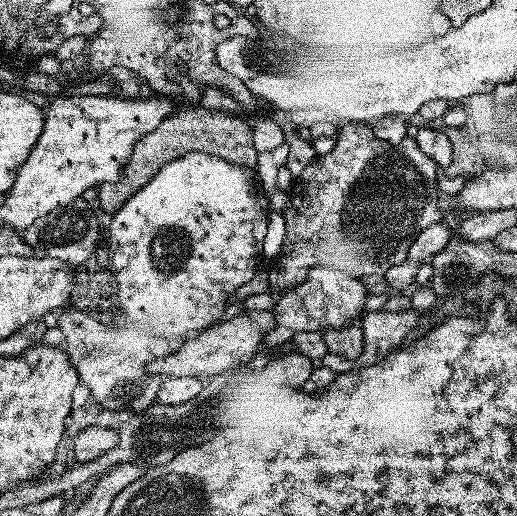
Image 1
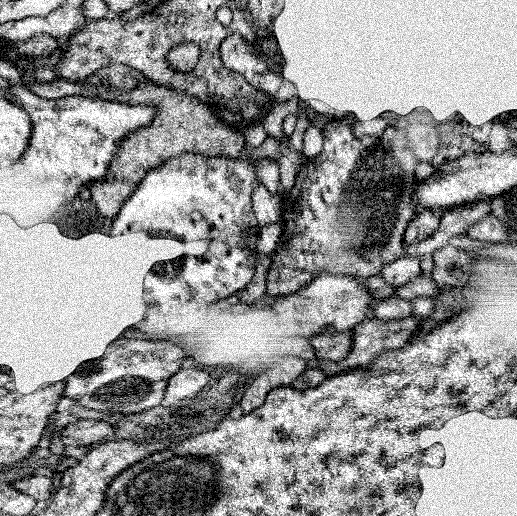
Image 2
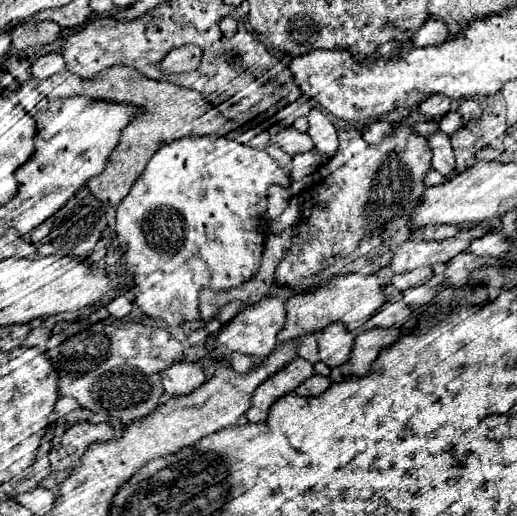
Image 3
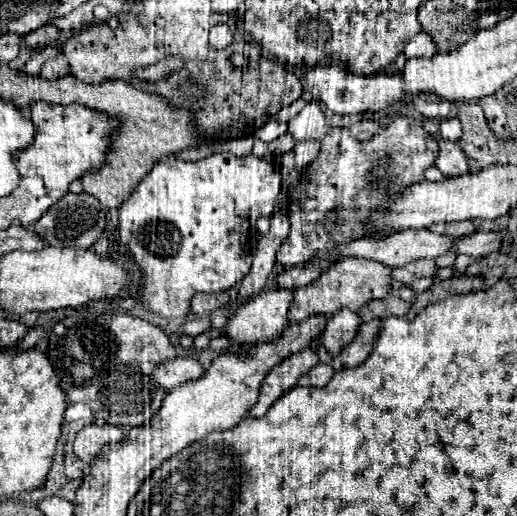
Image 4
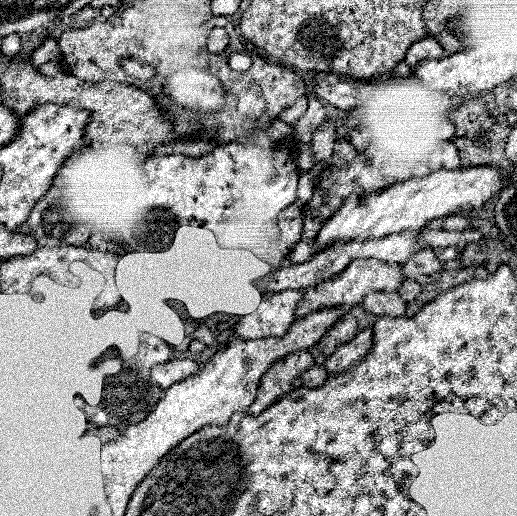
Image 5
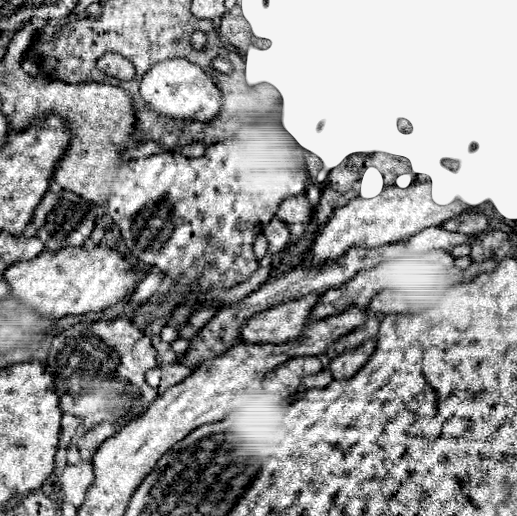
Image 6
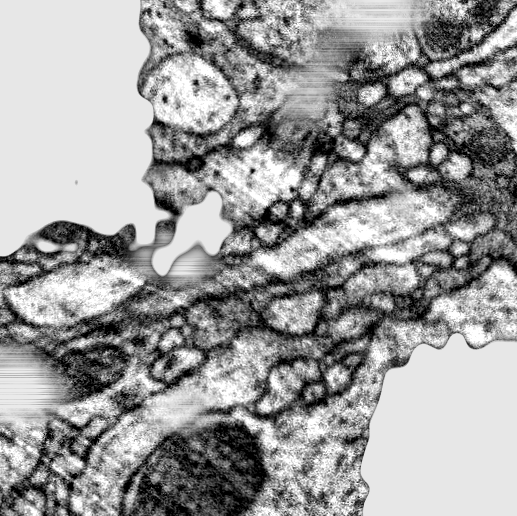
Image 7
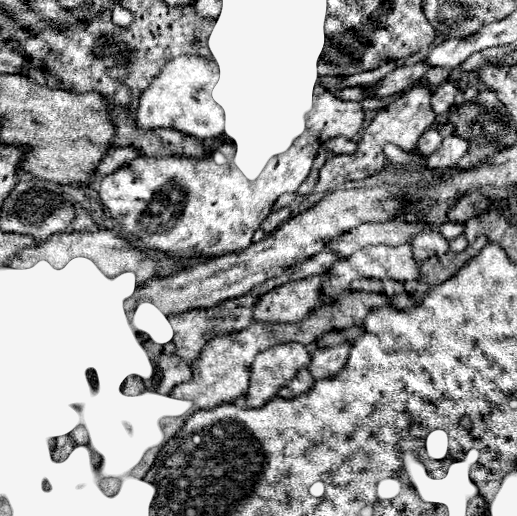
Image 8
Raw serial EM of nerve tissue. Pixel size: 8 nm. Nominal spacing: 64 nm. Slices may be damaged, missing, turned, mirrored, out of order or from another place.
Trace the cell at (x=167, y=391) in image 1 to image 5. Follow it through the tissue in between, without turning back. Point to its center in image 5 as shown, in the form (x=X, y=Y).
(x=165, y=375)

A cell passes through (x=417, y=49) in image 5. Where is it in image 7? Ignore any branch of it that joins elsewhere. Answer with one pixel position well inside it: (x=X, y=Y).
(x=406, y=83)

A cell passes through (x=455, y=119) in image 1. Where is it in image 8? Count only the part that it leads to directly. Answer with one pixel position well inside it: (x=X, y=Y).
(x=431, y=141)

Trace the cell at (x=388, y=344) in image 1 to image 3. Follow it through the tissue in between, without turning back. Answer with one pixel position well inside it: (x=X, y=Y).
(x=370, y=343)

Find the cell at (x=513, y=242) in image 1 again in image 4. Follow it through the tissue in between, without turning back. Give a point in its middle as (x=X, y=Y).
(x=483, y=245)

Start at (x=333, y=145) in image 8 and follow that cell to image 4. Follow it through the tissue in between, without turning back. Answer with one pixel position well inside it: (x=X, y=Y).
(x=365, y=130)

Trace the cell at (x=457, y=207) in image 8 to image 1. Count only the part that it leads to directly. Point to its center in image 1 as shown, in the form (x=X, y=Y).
(x=431, y=242)

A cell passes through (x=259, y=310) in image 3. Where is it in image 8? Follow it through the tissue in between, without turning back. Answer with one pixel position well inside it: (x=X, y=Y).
(x=287, y=303)

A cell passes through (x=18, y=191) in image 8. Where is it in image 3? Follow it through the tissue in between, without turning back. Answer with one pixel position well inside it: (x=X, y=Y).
(x=75, y=230)

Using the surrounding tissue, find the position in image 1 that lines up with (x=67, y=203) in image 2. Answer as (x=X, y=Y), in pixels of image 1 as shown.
(x=65, y=200)

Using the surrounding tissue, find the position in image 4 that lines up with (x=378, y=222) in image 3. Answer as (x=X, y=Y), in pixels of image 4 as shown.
(x=369, y=211)

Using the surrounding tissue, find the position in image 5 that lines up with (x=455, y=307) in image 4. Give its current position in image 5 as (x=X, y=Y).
(x=461, y=303)

